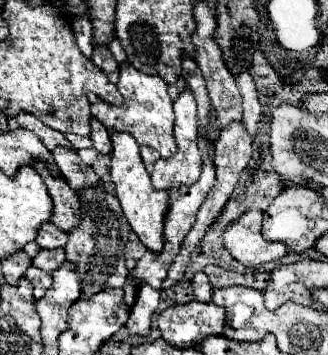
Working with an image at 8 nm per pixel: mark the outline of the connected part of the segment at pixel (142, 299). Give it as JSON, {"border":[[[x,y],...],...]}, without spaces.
{"border":[[[139,283],[135,305],[131,307],[131,315],[129,315],[131,321],[125,325],[129,329],[129,333],[147,335],[147,331],[151,327],[151,317],[153,317],[157,305],[159,305],[159,291],[155,291],[147,283]]]}

